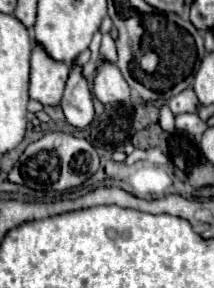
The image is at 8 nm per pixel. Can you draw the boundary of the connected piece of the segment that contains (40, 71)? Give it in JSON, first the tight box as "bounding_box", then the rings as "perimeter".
{"bounding_box":[30,43,68,105],"perimeter":[[[38,43],[32,47],[32,69],[30,69],[30,97],[42,105],[58,105],[68,79],[68,63],[52,59],[46,49]]]}

